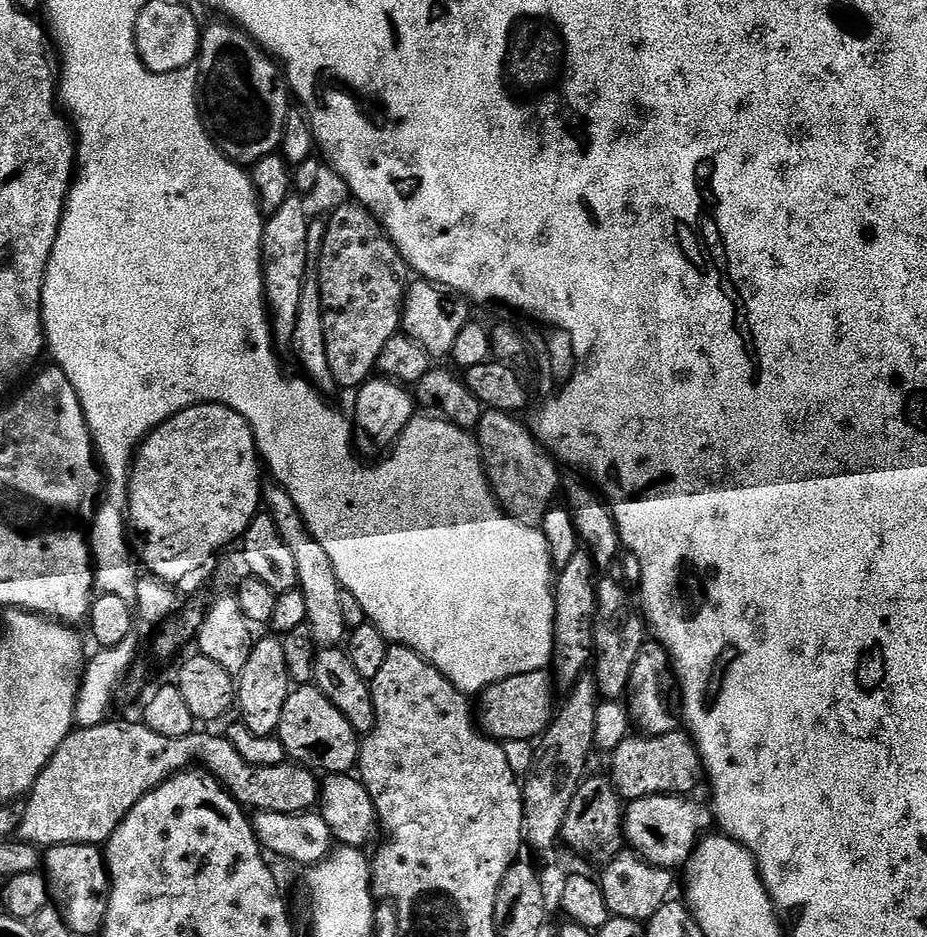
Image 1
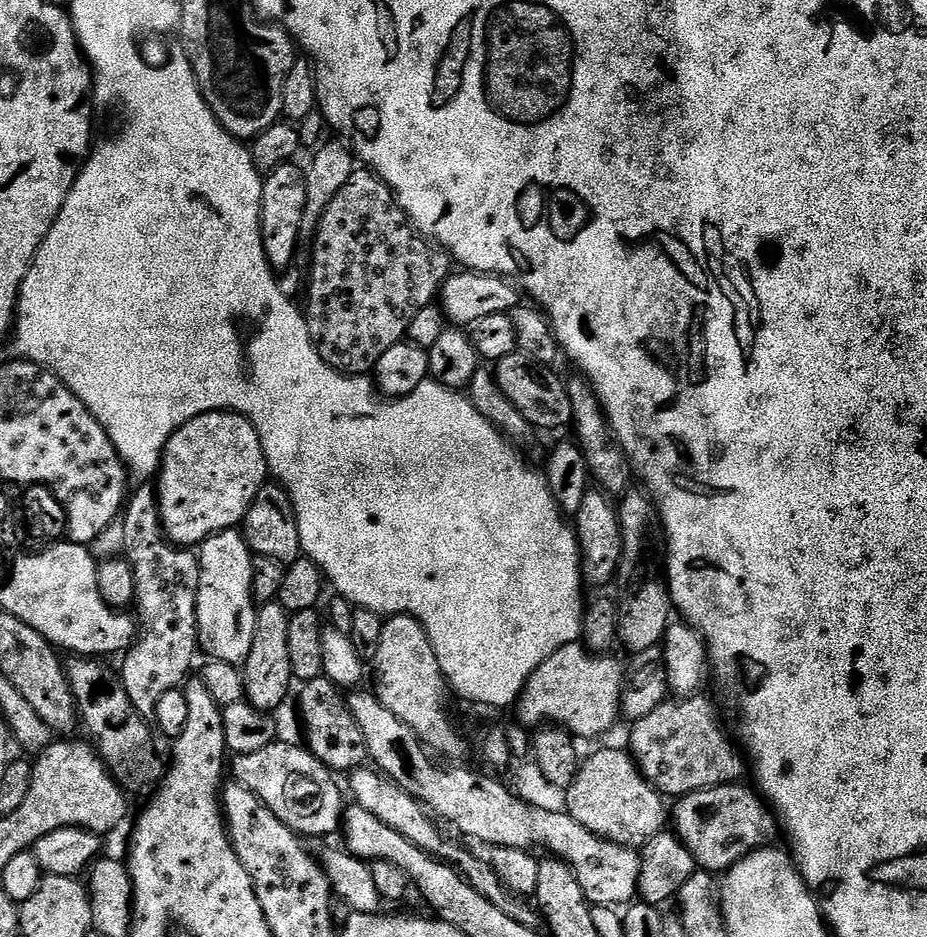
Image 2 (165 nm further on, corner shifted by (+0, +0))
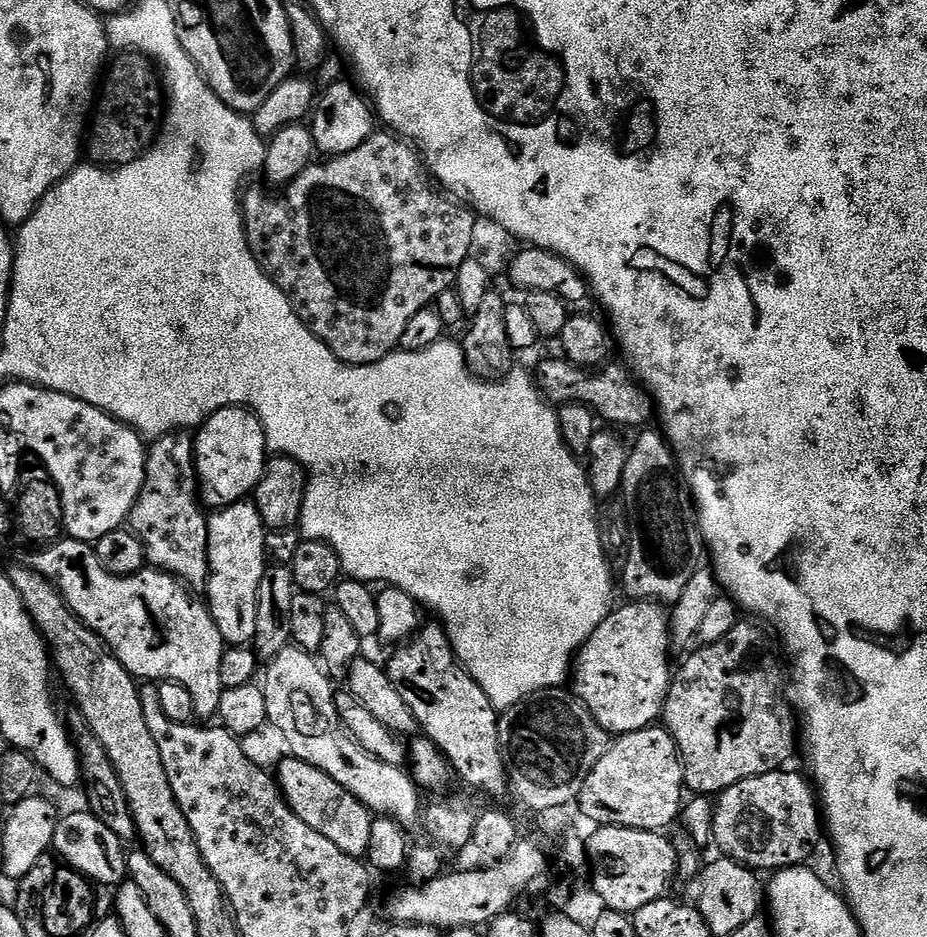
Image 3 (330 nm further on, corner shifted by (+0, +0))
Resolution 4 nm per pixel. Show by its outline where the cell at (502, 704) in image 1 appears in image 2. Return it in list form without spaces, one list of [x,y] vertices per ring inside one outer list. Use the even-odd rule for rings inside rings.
[[[583,643],[567,644],[558,650],[526,682],[520,699],[514,705],[515,718],[524,728],[536,730],[541,726],[563,726],[570,730],[571,735],[576,738],[585,736],[592,740],[595,736],[604,736],[619,721],[622,716],[622,701],[624,698],[624,681],[626,679],[626,668],[619,664],[612,654],[593,654],[588,651]]]

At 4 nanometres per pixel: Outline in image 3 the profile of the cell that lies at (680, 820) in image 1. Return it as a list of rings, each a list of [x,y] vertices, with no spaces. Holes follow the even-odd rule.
[[[781,770],[762,774],[758,778],[746,778],[725,792],[719,793],[714,814],[714,844],[721,848],[723,855],[737,860],[747,868],[779,870],[796,865],[807,865],[816,847],[822,840],[822,809],[818,803],[818,793],[807,775]]]

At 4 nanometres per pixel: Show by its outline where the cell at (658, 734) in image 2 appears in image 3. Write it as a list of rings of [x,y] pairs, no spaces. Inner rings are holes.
[[[737,622],[726,638],[697,647],[681,668],[679,665],[672,687],[668,689],[662,724],[680,751],[680,759],[684,762],[684,783],[696,794],[719,794],[746,778],[781,771],[796,748],[798,752],[798,720],[785,689],[784,692],[780,689],[786,684],[785,661],[783,664],[772,653],[773,637],[759,623],[748,623],[752,624]]]

